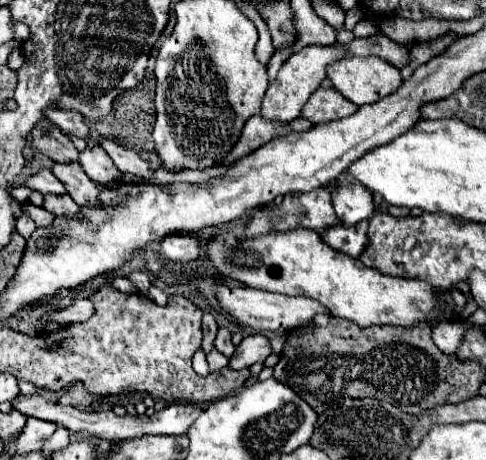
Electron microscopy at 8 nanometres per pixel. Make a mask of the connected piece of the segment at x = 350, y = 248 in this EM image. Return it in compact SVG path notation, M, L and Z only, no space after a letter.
M359 222L357 226L335 226L325 230L325 234L321 234L321 238L335 248L337 252L345 252L347 256L359 258L363 254L363 250L367 248L367 222Z

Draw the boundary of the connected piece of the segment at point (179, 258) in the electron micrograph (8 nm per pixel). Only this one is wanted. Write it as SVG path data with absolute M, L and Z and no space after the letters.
M171 234L161 242L161 254L165 256L165 260L171 260L171 262L187 264L191 260L197 260L199 250L201 248L197 238L187 234Z

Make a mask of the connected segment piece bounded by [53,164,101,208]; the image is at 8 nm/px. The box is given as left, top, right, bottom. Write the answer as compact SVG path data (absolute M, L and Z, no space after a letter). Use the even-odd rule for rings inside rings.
M53 164L53 174L61 184L65 184L67 194L73 198L75 204L89 208L101 206L99 188L93 180L89 180L89 176L85 176L81 164Z

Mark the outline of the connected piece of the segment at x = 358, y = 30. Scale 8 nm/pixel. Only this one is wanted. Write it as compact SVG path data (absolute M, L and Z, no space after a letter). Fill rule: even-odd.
M362 19L356 24L356 27L353 29L353 34L356 38L365 38L372 35L375 35L379 32L379 28L374 24L371 25L371 23L367 20Z

